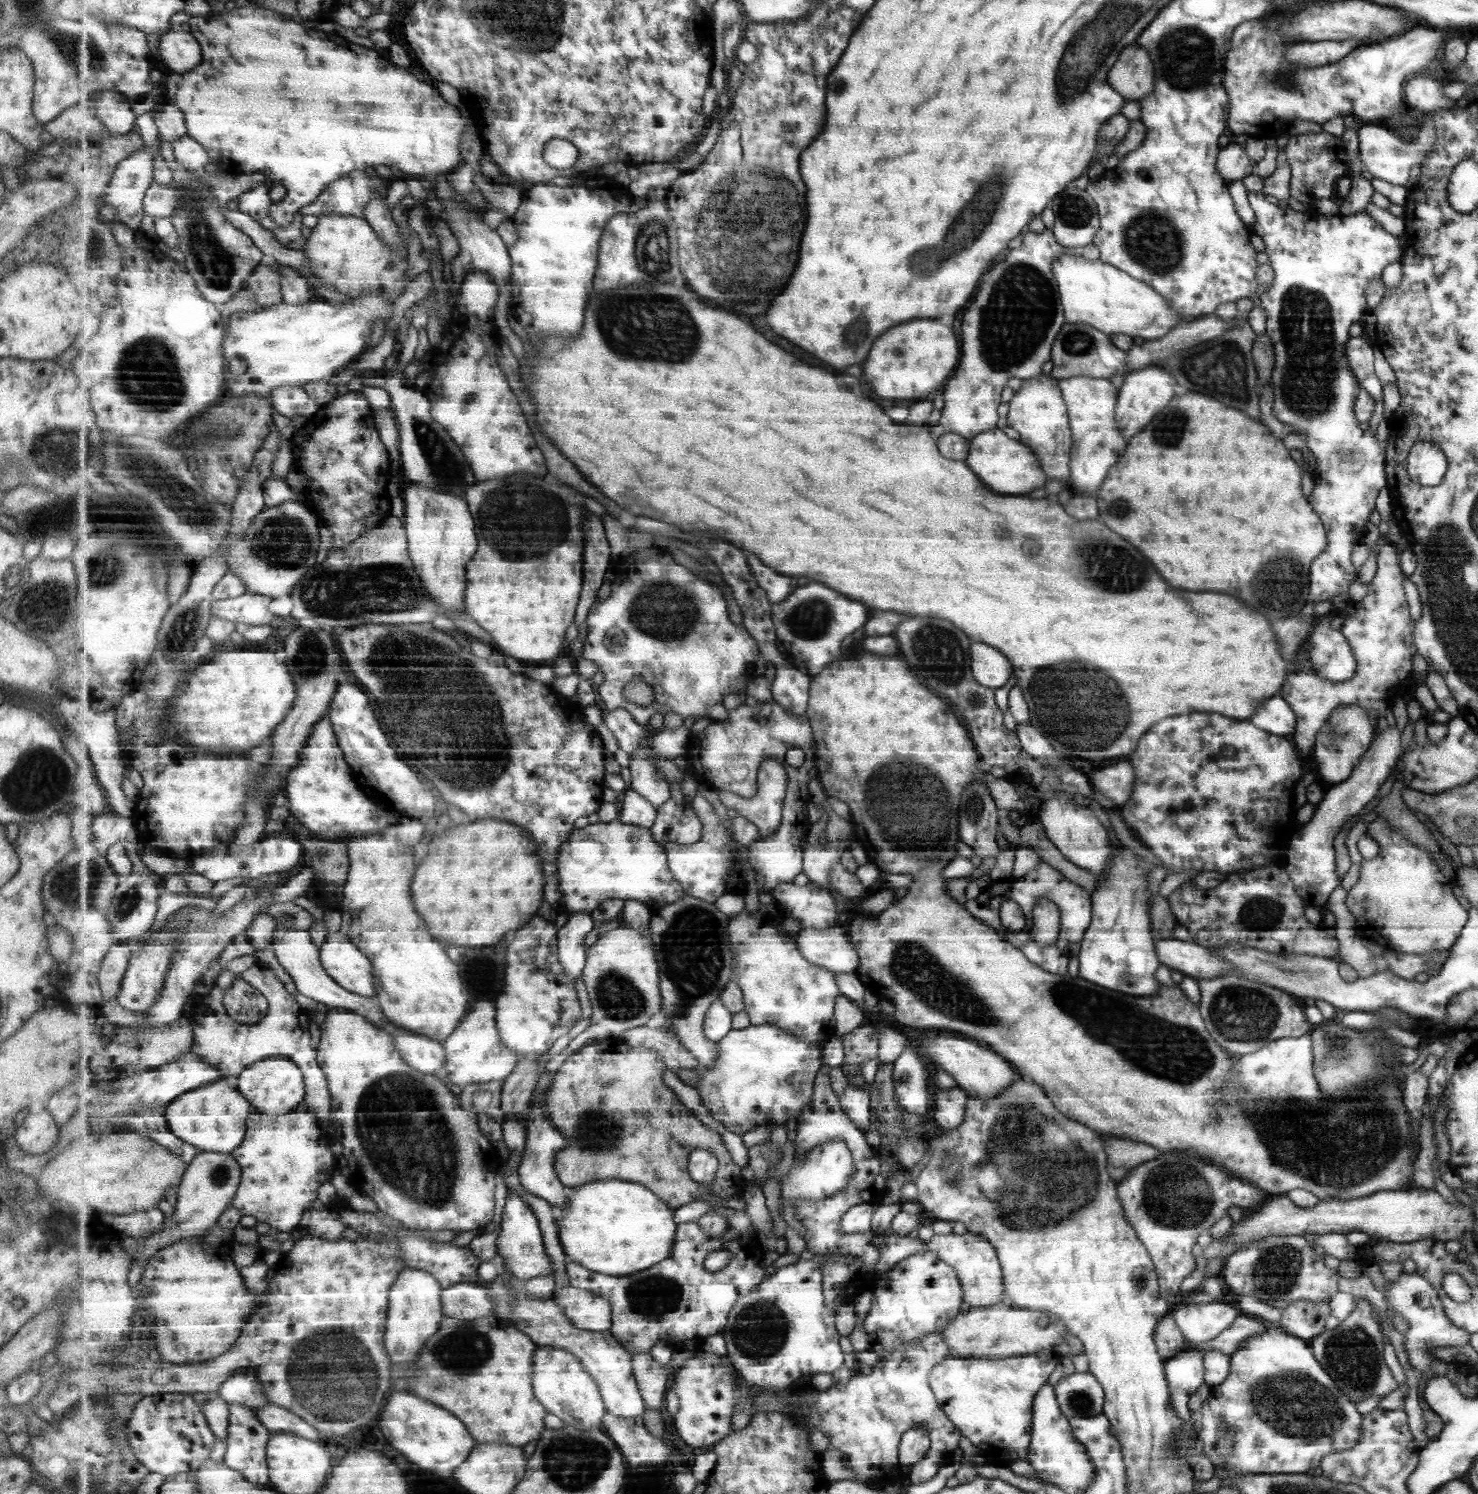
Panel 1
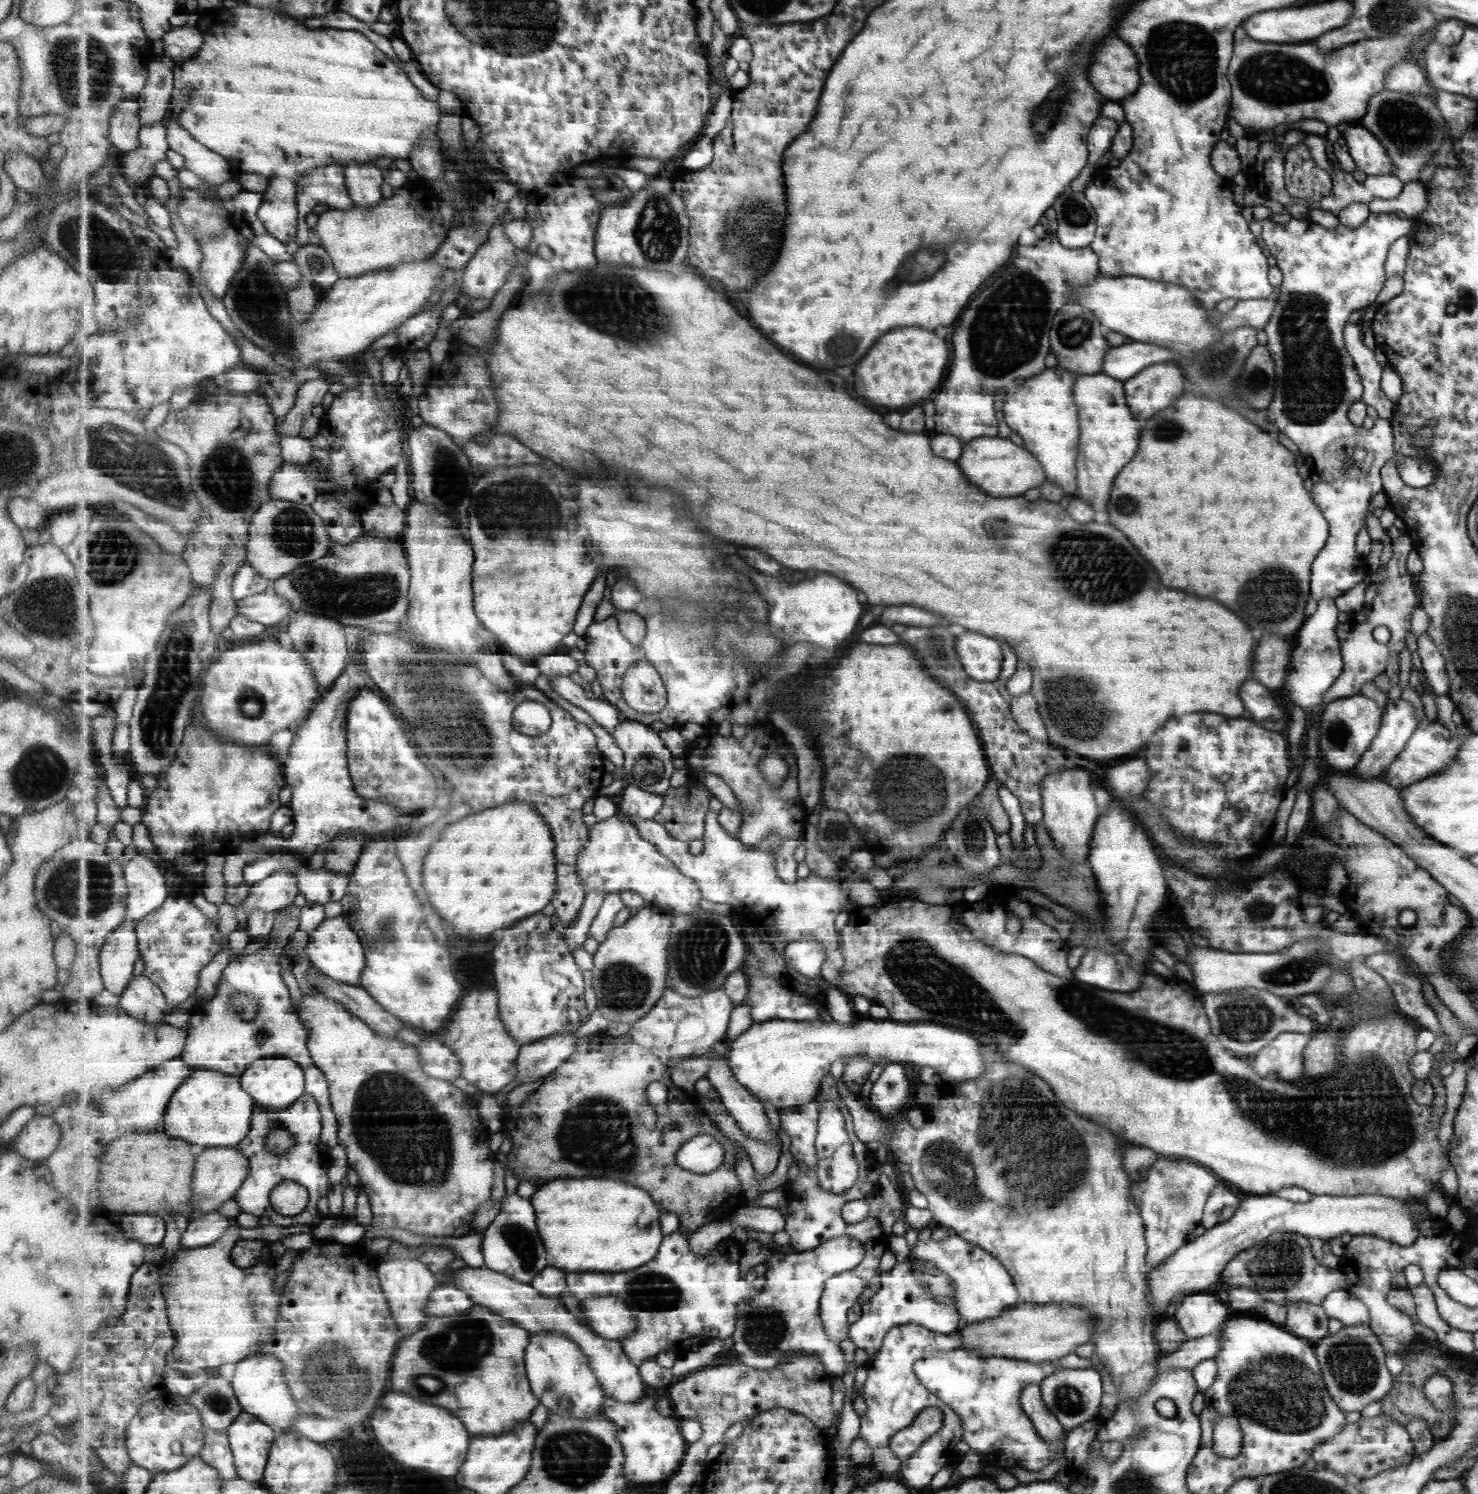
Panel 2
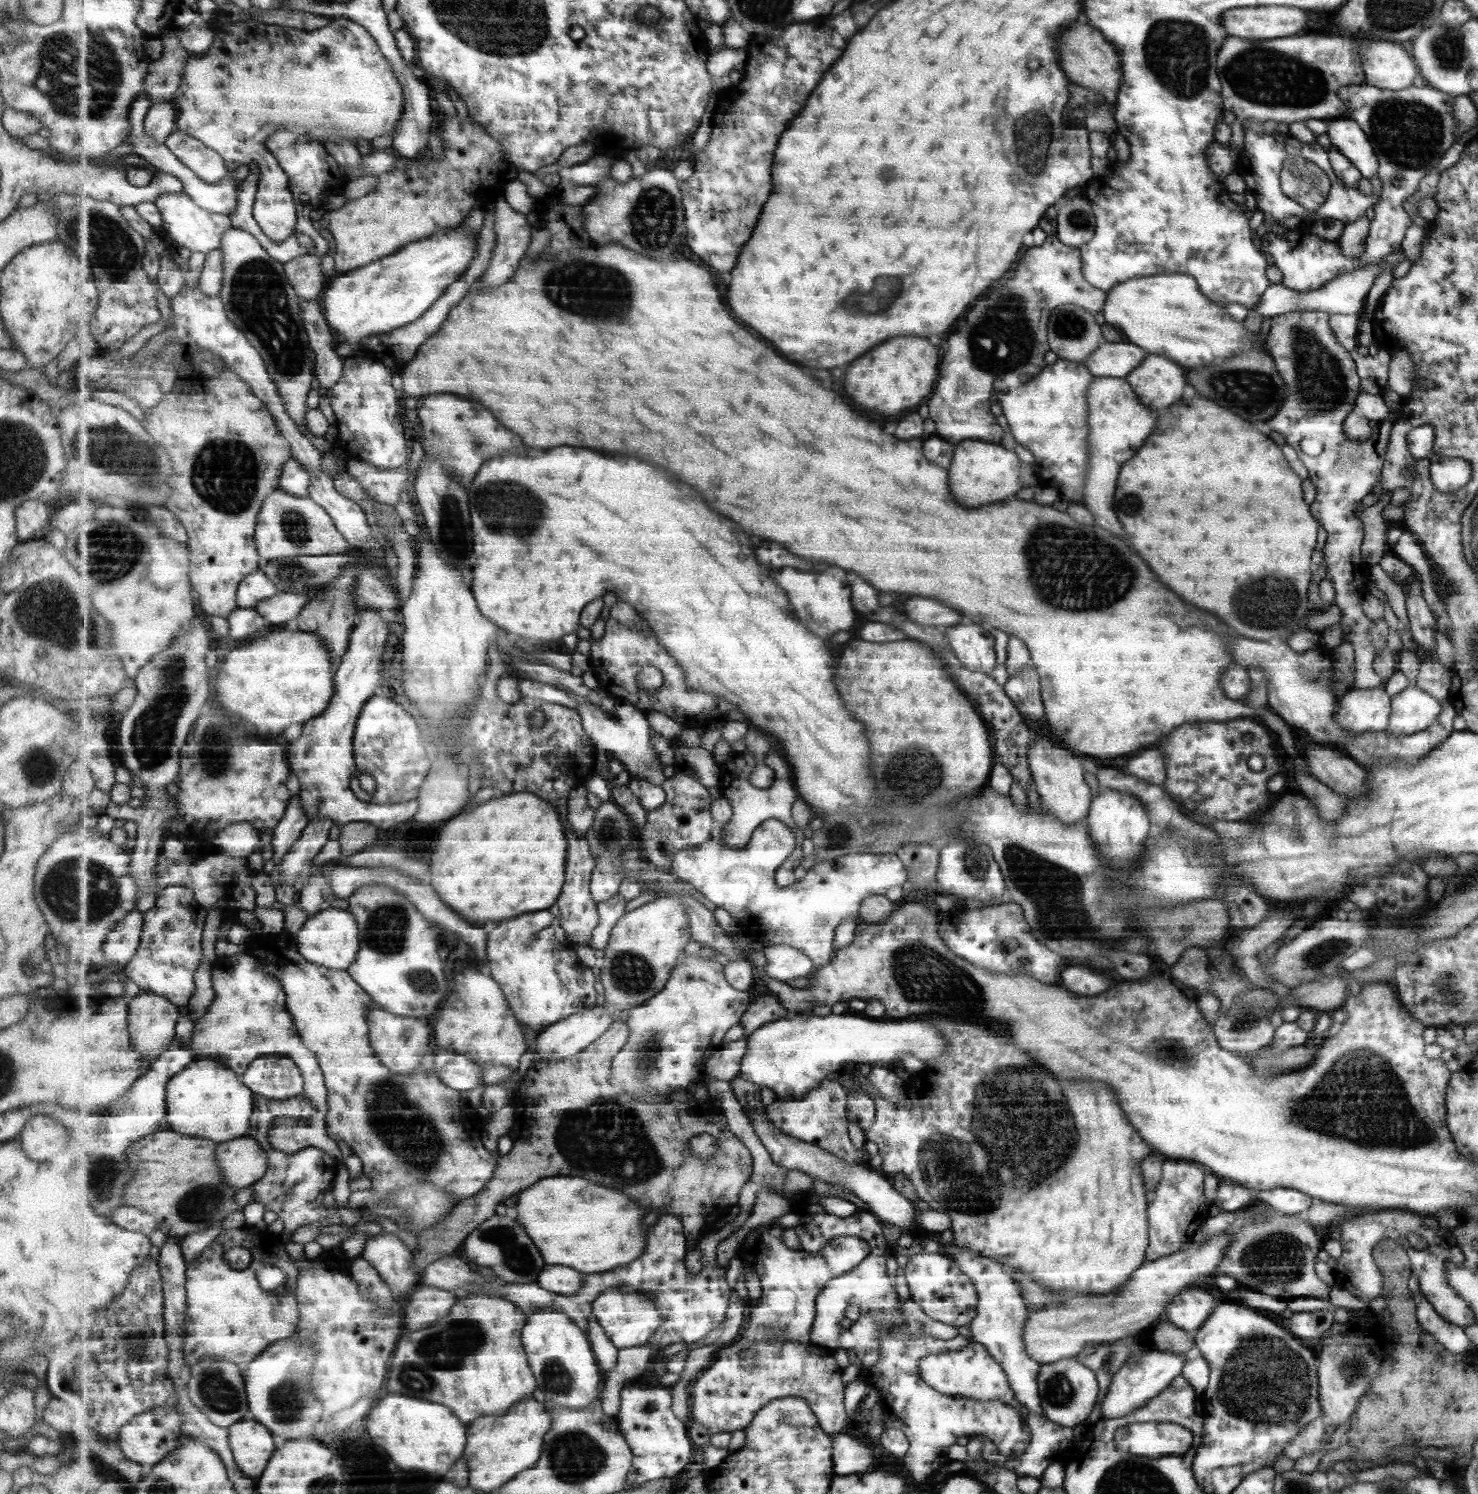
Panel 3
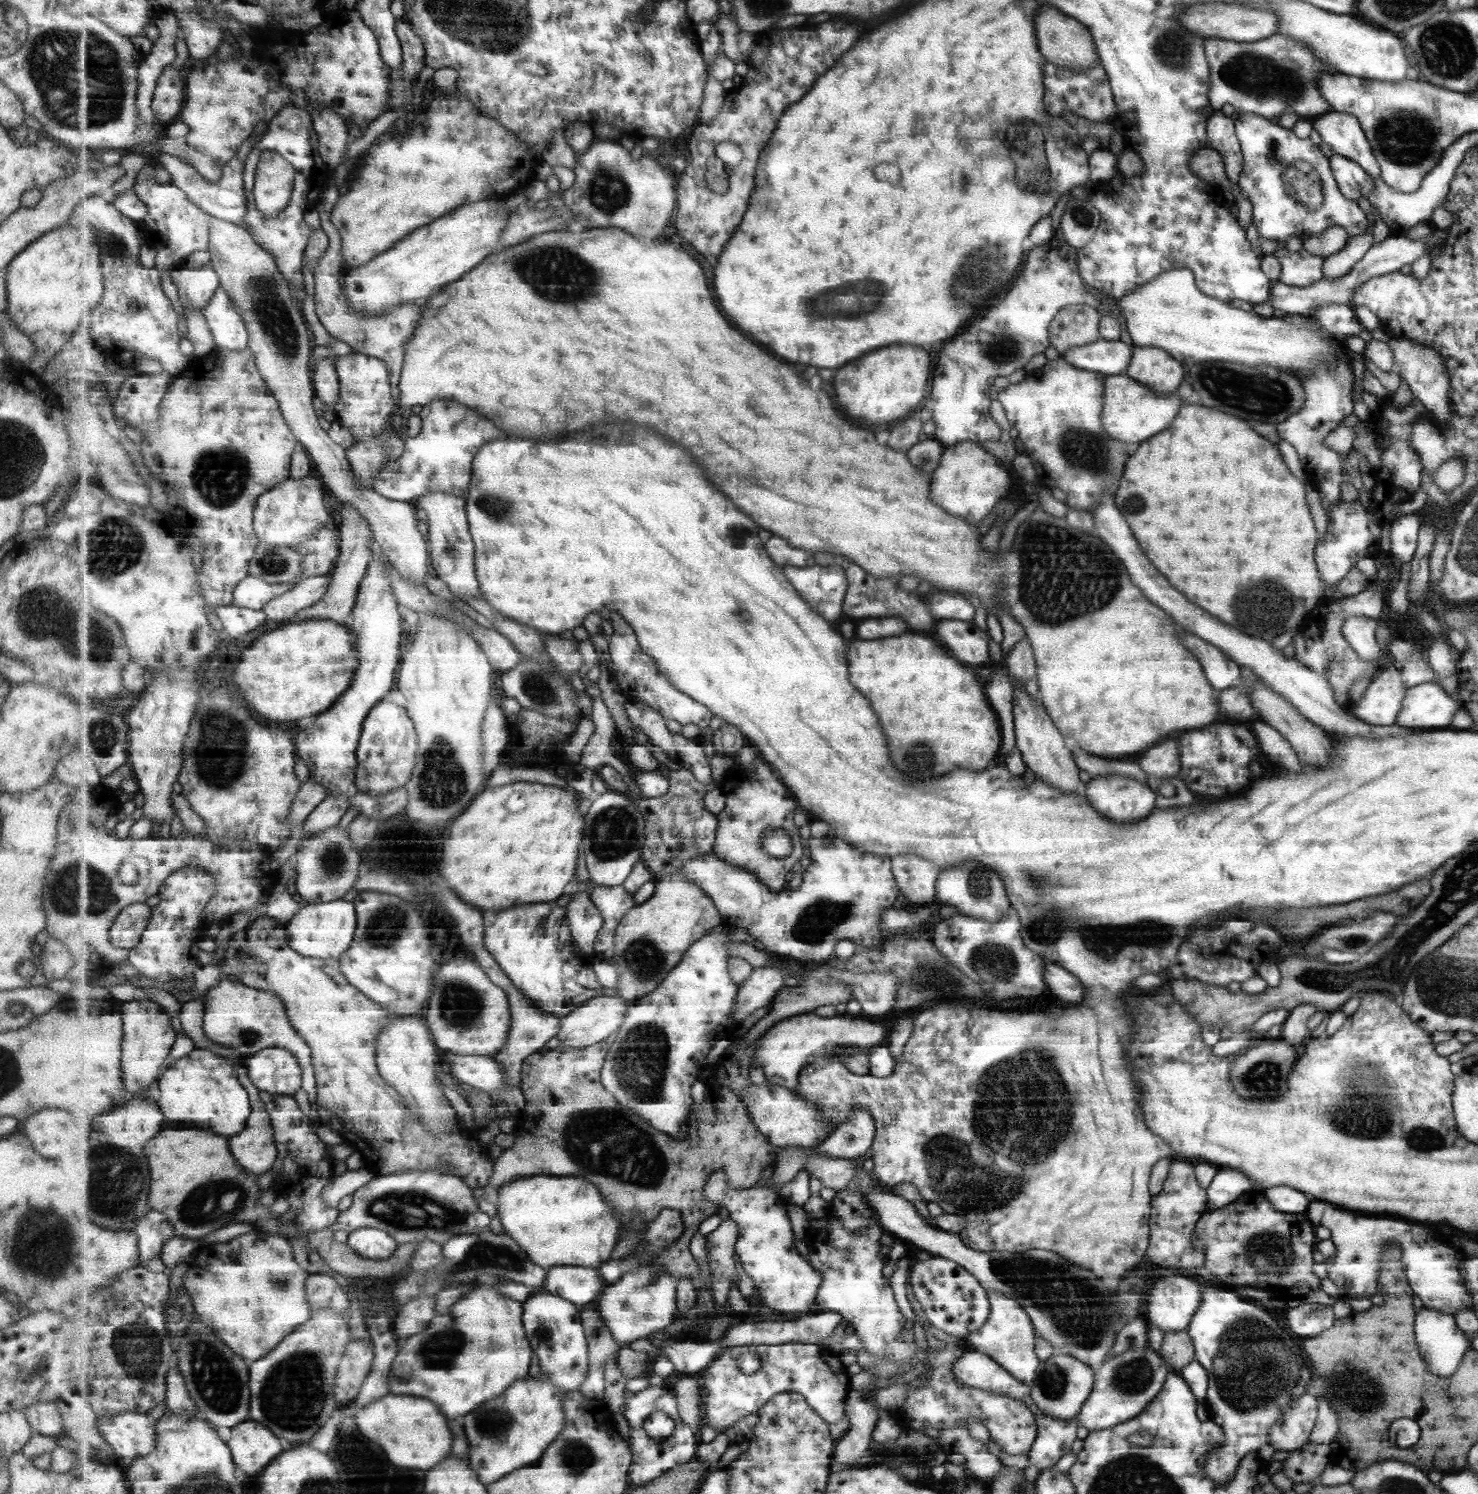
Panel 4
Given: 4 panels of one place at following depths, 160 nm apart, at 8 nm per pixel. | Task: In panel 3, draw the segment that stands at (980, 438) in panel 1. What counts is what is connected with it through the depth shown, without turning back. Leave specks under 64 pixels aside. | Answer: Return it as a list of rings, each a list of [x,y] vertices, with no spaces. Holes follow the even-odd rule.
[[[967,440],[954,445],[955,458],[951,458],[951,466],[947,470],[951,470],[951,494],[955,494],[963,506],[979,508],[1003,500],[1021,488],[1037,484],[1037,474],[1033,474],[1034,466],[1025,462],[1021,464],[1021,459],[1013,452],[1007,452],[1000,444],[993,444],[995,443]]]

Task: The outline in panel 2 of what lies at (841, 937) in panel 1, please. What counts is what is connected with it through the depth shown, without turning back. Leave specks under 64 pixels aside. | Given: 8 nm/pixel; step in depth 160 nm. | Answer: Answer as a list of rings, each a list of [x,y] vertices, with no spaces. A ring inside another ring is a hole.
[[[804,938],[787,942],[784,957],[789,967],[794,968],[807,978],[820,977],[823,963],[827,960],[824,944],[814,938]]]

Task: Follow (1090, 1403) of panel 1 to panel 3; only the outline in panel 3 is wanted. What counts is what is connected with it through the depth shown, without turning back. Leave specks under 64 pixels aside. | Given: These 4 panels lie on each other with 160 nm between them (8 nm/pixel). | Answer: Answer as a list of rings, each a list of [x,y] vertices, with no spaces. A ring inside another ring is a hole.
[[[1078,1357],[1040,1364],[1037,1385],[1042,1414],[1051,1422],[1073,1428],[1077,1424],[1085,1424],[1094,1417],[1098,1402],[1098,1382],[1094,1372],[1079,1362]]]

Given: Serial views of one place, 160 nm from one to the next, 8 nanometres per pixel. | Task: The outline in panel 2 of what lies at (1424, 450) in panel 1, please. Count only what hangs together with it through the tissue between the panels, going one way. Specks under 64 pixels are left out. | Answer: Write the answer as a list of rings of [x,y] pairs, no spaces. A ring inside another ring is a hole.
[[[1398,213],[1369,214],[1366,221],[1355,230],[1341,224],[1329,230],[1312,223],[1308,217],[1301,220],[1291,218],[1287,223],[1275,223],[1268,218],[1260,222],[1261,240],[1264,240],[1263,244],[1282,274],[1282,283],[1277,287],[1278,303],[1270,314],[1270,321],[1263,328],[1267,337],[1264,347],[1273,359],[1275,371],[1275,396],[1267,410],[1267,420],[1275,428],[1279,426],[1279,432],[1297,447],[1312,482],[1311,498],[1314,498],[1329,526],[1326,545],[1311,566],[1310,596],[1315,602],[1323,597],[1336,599],[1363,581],[1368,574],[1367,564],[1356,554],[1354,543],[1359,528],[1363,526],[1363,517],[1368,512],[1371,497],[1382,491],[1382,466],[1394,460],[1400,479],[1406,487],[1411,488],[1423,488],[1431,484],[1436,471],[1437,464],[1428,458],[1407,461],[1395,454],[1390,419],[1377,417],[1372,427],[1365,429],[1355,426],[1347,417],[1349,408],[1361,401],[1362,383],[1353,359],[1347,354],[1342,330],[1351,312],[1373,304],[1387,279],[1384,269],[1387,251],[1391,243],[1406,236],[1412,220]]]

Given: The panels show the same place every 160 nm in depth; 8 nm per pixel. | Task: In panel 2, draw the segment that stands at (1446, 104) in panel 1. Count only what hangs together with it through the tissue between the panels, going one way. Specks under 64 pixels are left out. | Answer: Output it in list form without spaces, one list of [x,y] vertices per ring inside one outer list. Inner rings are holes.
[[[1403,59],[1391,66],[1391,70],[1387,70],[1385,89],[1405,94],[1419,94],[1417,88],[1425,82],[1428,82],[1426,74],[1419,70],[1419,66]]]

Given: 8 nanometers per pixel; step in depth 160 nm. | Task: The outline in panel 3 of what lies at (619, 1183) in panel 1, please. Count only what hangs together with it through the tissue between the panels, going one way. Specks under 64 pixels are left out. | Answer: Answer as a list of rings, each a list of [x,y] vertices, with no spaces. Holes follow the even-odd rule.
[[[552,1176],[522,1190],[516,1200],[516,1221],[524,1229],[529,1238],[539,1246],[547,1264],[571,1266],[585,1274],[604,1273],[617,1269],[621,1264],[638,1259],[646,1249],[646,1240],[651,1225],[642,1228],[641,1220],[648,1211],[631,1202],[625,1194],[589,1182],[585,1178],[573,1176]]]

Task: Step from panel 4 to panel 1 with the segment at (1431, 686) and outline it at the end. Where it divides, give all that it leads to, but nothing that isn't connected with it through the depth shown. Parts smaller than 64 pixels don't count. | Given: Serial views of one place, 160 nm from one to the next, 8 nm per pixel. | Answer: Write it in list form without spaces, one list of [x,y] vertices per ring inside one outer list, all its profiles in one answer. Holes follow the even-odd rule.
[[[1380,724],[1371,741],[1370,748],[1354,766],[1349,777],[1338,785],[1324,788],[1323,796],[1315,804],[1313,817],[1301,824],[1295,834],[1289,838],[1289,858],[1285,862],[1284,869],[1289,880],[1294,886],[1295,892],[1300,896],[1302,904],[1323,908],[1327,902],[1327,896],[1339,886],[1339,880],[1335,876],[1335,860],[1333,860],[1333,846],[1331,840],[1344,824],[1361,811],[1363,806],[1379,792],[1379,786],[1387,780],[1388,774],[1393,772],[1401,752],[1401,733],[1394,726]]]

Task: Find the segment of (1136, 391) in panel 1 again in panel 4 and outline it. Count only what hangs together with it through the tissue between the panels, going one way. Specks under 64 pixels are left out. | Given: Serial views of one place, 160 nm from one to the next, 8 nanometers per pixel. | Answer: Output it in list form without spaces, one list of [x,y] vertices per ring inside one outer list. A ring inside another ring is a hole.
[[[1131,346],[1126,374],[1159,394],[1173,392],[1183,378],[1181,364],[1165,350],[1151,346]]]

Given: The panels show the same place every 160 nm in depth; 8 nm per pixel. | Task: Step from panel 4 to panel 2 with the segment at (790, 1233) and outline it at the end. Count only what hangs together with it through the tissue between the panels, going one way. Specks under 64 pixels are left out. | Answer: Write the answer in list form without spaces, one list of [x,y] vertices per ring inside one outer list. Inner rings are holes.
[[[837,1237],[827,1240],[818,1249],[810,1251],[793,1251],[783,1253],[777,1249],[777,1254],[771,1255],[766,1265],[767,1278],[765,1278],[765,1288],[761,1288],[761,1294],[757,1294],[749,1300],[743,1312],[743,1317],[739,1317],[736,1324],[734,1336],[729,1341],[729,1347],[737,1354],[741,1362],[746,1365],[758,1368],[759,1370],[773,1369],[774,1366],[781,1365],[787,1353],[801,1353],[808,1357],[818,1358],[825,1364],[827,1372],[833,1377],[841,1377],[847,1371],[847,1362],[843,1350],[832,1342],[825,1332],[826,1327],[821,1318],[822,1296],[826,1289],[826,1282],[837,1274],[856,1269],[866,1257],[866,1246],[859,1239],[853,1237]]]

